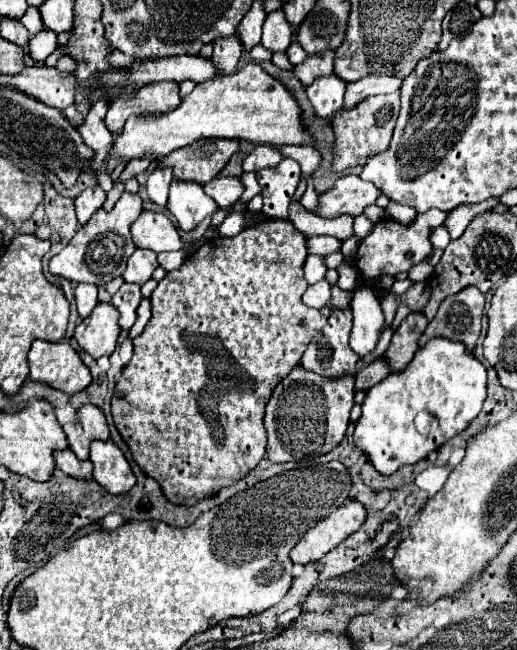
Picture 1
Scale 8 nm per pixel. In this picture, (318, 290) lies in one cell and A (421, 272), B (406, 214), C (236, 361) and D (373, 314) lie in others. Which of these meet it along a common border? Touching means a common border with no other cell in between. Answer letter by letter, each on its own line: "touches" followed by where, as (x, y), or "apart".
A: apart
B: apart
C: touches (305, 304)
D: apart

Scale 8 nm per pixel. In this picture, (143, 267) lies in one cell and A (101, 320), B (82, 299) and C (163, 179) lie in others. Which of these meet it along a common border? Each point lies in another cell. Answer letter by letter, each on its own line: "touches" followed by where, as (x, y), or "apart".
A: apart
B: apart
C: apart

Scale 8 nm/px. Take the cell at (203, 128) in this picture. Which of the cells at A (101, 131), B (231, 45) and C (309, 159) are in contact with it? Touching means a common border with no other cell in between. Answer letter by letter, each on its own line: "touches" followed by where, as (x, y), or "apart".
A: touches (112, 145)
B: touches (227, 74)
C: touches (293, 144)

